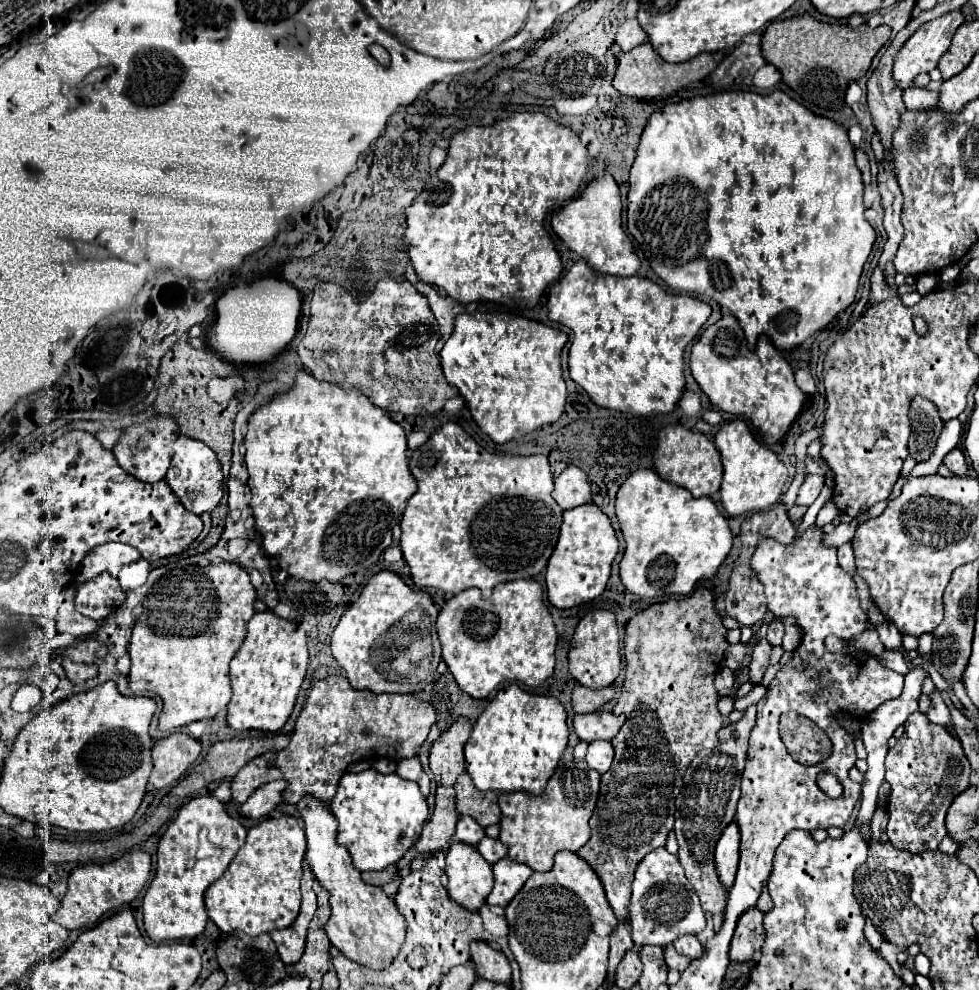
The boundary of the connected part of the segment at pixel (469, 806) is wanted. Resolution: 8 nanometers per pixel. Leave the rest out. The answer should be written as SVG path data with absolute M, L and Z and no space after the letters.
M463 773L461 779L457 779L455 791L457 791L457 797L455 797L457 811L461 815L473 817L481 827L493 825L501 819L501 811L497 805L497 793L493 791L481 793L479 789L475 789L467 773Z

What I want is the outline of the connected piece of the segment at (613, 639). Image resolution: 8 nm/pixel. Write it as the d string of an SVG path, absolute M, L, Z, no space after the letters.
M605 609L589 611L577 625L571 647L569 647L569 673L573 679L589 689L601 689L613 685L621 673L621 653L619 653L619 633L615 615Z

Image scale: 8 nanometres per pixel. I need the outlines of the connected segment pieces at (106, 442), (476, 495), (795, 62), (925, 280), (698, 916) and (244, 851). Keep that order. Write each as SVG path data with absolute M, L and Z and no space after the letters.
M101 429L95 433L95 437L97 437L97 441L101 441L103 449L111 449L113 441L117 441L119 435L121 435L121 431L117 431L117 429Z
M447 423L439 431L435 431L425 445L421 445L419 449L413 451L413 455L409 459L409 469L417 481L417 491L409 499L403 519L401 519L401 549L403 549L403 559L411 569L411 579L417 587L435 587L435 589L441 589L443 593L451 593L451 595L457 595L471 587L477 587L477 589L481 589L483 597L489 599L491 591L497 583L515 581L515 579L531 579L545 569L545 565L555 549L555 543L559 537L559 527L563 521L563 509L551 497L553 475L551 475L549 461L545 455L529 455L529 457L493 455L493 453L487 453L485 449L481 449L457 423Z
M803 15L767 25L761 41L761 55L767 63L781 71L783 83L805 103L827 111L839 111L845 105L845 91L849 83L861 79L869 71L873 57L889 41L889 37L891 27L887 25L879 25L875 29L861 25L851 29L849 25L819 23L813 17Z
M921 275L919 281L917 281L917 293L919 295L927 295L930 291L933 291L937 287L937 281L935 281L935 275Z
M665 847L645 855L641 865L637 867L629 905L629 923L635 945L667 947L673 943L673 939L685 933L697 935L705 929L705 913L699 905L699 897L693 885L689 885L677 855L671 855Z
M269 817L253 825L247 833L245 845L237 851L227 871L205 891L209 919L223 933L239 929L251 937L289 927L299 915L299 883L305 849L305 831L295 817Z

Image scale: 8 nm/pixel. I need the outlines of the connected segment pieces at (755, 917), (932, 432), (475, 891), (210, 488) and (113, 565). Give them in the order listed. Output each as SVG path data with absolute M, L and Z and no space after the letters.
M751 909L749 913L741 915L735 935L731 939L731 949L729 949L731 963L749 961L753 951L761 949L765 941L765 931L763 931L761 921L763 921L763 915L757 909Z
M917 395L911 405L911 423L913 433L909 437L909 455L921 463L931 459L939 433L943 429L943 421L937 419L937 409L933 409L933 403Z
M455 843L447 851L447 893L467 911L479 911L493 889L491 865L471 845Z
M179 437L165 480L167 485L173 489L173 493L177 493L177 497L185 505L185 509L195 515L213 511L223 497L223 489L221 489L223 473L221 473L221 465L219 465L215 453L205 443L189 439L189 437Z
M125 543L97 545L91 553L85 555L81 563L81 571L77 575L77 583L91 581L103 571L107 571L111 577L117 577L123 565L129 565L137 559L141 559L141 553L137 553L137 549L133 549L131 545L125 545Z

